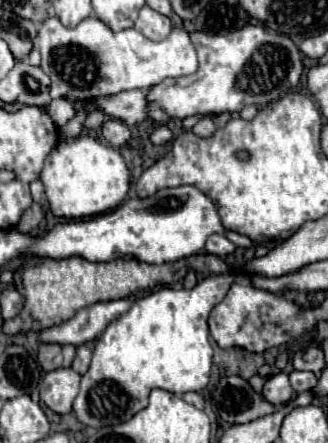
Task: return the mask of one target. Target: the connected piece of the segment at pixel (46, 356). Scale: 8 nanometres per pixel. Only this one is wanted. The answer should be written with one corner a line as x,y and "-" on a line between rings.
41,342
39,344
39,352
37,352
41,368
45,372
55,370
55,358
61,356
61,354
63,354
63,346
61,344
45,344
45,342

